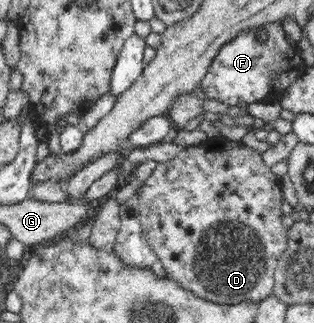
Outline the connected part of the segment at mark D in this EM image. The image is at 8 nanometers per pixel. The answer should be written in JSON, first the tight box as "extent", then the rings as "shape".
{"extent":[139,139,288,305],"shape":[[[208,139],[195,146],[184,148],[174,159],[158,162],[154,172],[145,181],[139,197],[139,216],[141,226],[153,253],[162,262],[166,276],[177,281],[184,289],[190,290],[197,298],[205,299],[212,303],[236,305],[242,302],[252,302],[256,305],[263,299],[270,297],[275,284],[275,269],[278,267],[280,257],[287,251],[288,230],[282,223],[282,199],[280,179],[272,173],[270,166],[264,163],[261,153],[253,148],[246,147],[242,141],[235,142],[225,139]]]}

